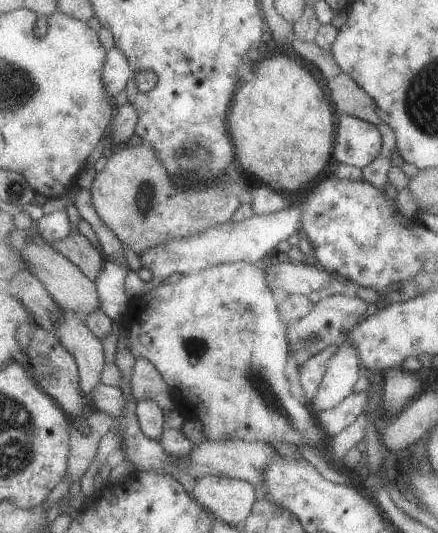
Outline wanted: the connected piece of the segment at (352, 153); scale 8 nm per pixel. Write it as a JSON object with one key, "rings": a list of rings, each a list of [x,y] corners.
{"rings":[[[339,113],[331,154],[334,160],[362,169],[380,154],[380,148],[382,139],[377,125]]]}

